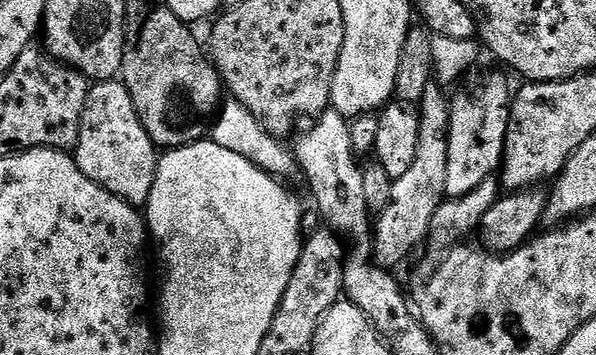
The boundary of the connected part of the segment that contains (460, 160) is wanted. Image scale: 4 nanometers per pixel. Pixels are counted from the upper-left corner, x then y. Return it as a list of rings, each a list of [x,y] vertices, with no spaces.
[[[503,70],[492,71],[476,79],[450,103],[448,112],[448,156],[446,157],[445,196],[457,199],[470,189],[478,189],[482,181],[493,178],[504,156],[504,141],[508,132],[508,112],[514,98],[508,92],[508,79]]]

